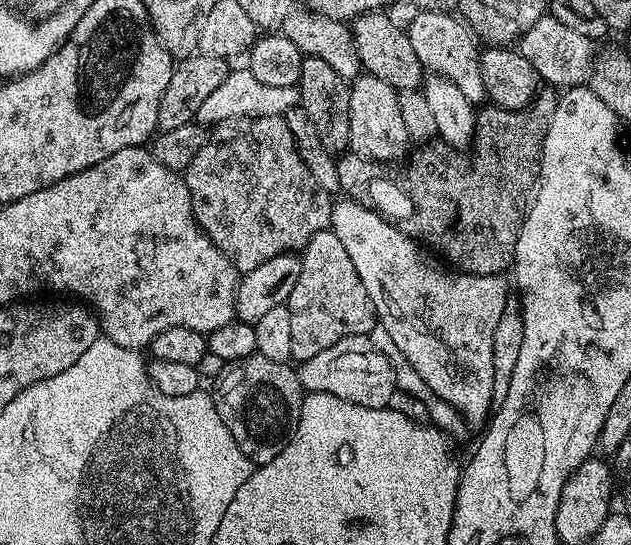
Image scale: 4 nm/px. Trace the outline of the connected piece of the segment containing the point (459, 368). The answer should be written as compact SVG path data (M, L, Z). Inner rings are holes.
M337 201L333 205L330 228L338 240L342 240L350 260L354 260L354 268L366 288L366 296L370 296L374 304L382 330L384 326L383 333L398 344L398 352L410 360L414 372L426 380L434 396L458 411L465 423L483 423L494 410L494 332L498 328L498 320L502 320L504 311L510 306L508 286L503 282L505 279L498 274L465 274L445 268L437 255L406 237L382 216L357 202L340 201L344 202Z

